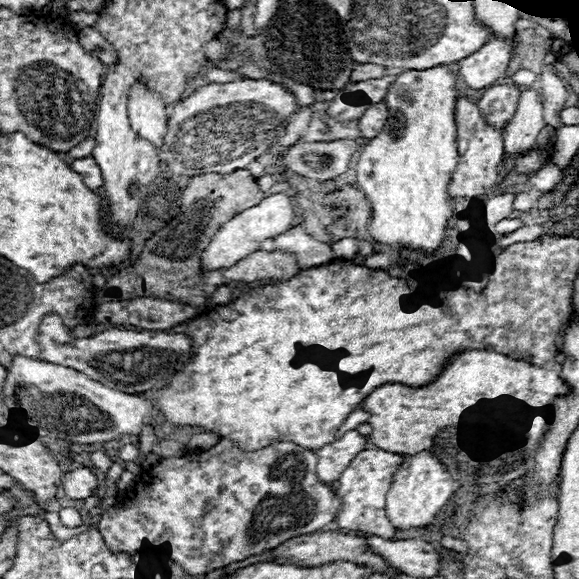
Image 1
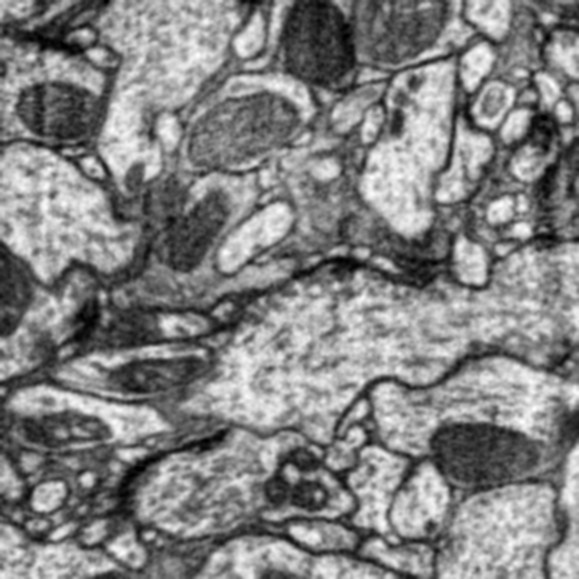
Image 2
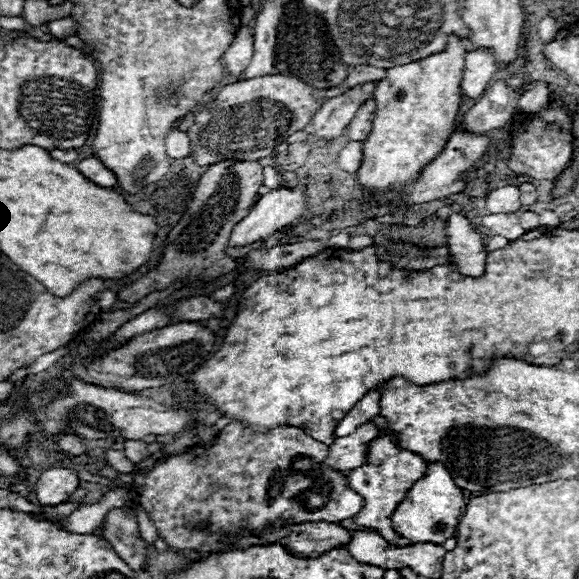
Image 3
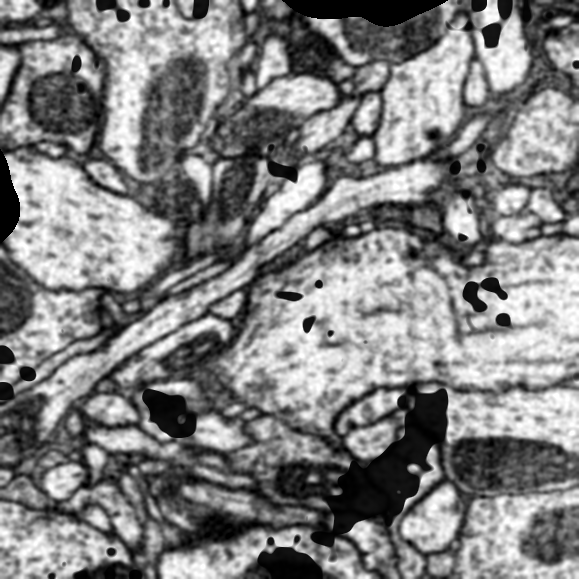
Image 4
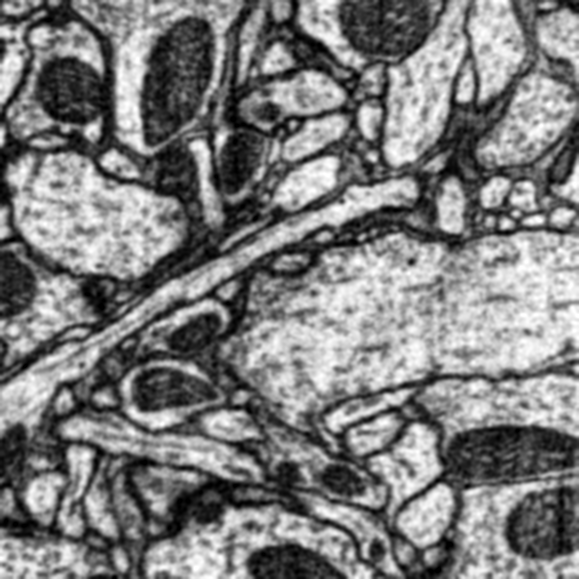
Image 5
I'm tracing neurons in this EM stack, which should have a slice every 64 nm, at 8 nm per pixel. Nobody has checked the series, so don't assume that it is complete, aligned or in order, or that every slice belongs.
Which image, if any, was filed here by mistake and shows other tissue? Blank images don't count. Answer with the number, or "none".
none

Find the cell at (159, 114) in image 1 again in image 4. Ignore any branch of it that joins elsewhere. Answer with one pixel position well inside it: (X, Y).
(200, 172)

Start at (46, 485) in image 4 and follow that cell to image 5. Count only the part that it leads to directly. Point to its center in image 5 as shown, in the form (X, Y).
(42, 496)

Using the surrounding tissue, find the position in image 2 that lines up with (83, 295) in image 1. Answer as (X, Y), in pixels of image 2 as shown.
(79, 296)

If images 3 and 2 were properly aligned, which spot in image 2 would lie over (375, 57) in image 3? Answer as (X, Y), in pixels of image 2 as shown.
(381, 58)

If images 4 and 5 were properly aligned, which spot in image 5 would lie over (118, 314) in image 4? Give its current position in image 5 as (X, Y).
(118, 297)

